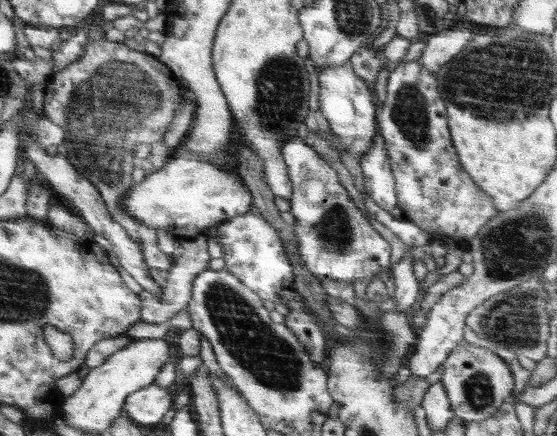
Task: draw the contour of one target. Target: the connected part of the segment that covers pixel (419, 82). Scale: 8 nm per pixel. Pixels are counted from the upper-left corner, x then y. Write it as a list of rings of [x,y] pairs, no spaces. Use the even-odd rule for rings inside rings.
[[[419,59],[409,60],[407,62],[399,63],[393,72],[389,74],[389,81],[387,82],[387,95],[386,100],[380,108],[377,108],[376,120],[379,127],[381,136],[383,137],[388,155],[390,167],[395,179],[395,190],[397,207],[399,207],[405,214],[405,218],[414,222],[417,226],[420,226],[423,230],[426,230],[432,239],[441,239],[444,237],[452,238],[464,238],[468,241],[473,239],[475,235],[481,230],[482,226],[486,224],[489,219],[495,218],[500,211],[494,207],[493,200],[486,192],[483,192],[472,180],[469,174],[463,170],[461,166],[457,149],[452,143],[452,136],[450,135],[449,116],[447,116],[445,101],[441,98],[441,92],[438,89],[438,80],[435,78],[429,69],[422,67],[422,62]]]

